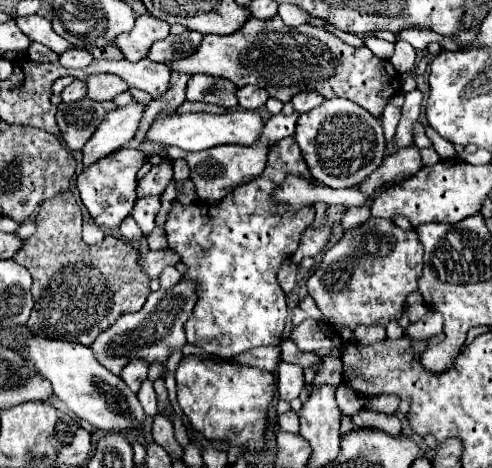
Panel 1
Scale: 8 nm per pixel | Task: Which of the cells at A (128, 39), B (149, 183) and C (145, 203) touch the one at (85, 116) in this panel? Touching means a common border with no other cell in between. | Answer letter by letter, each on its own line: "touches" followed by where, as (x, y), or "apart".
A: apart
B: apart
C: apart

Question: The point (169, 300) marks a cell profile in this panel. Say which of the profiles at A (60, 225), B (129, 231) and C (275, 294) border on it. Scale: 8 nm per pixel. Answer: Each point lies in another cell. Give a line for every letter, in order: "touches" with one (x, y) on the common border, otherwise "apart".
A: touches (119, 318)
B: apart
C: touches (194, 305)

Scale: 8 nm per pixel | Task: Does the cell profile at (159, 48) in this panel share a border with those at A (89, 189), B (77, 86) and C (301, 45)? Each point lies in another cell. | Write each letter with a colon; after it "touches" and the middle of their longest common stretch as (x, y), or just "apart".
A: apart
B: apart
C: touches (188, 55)

